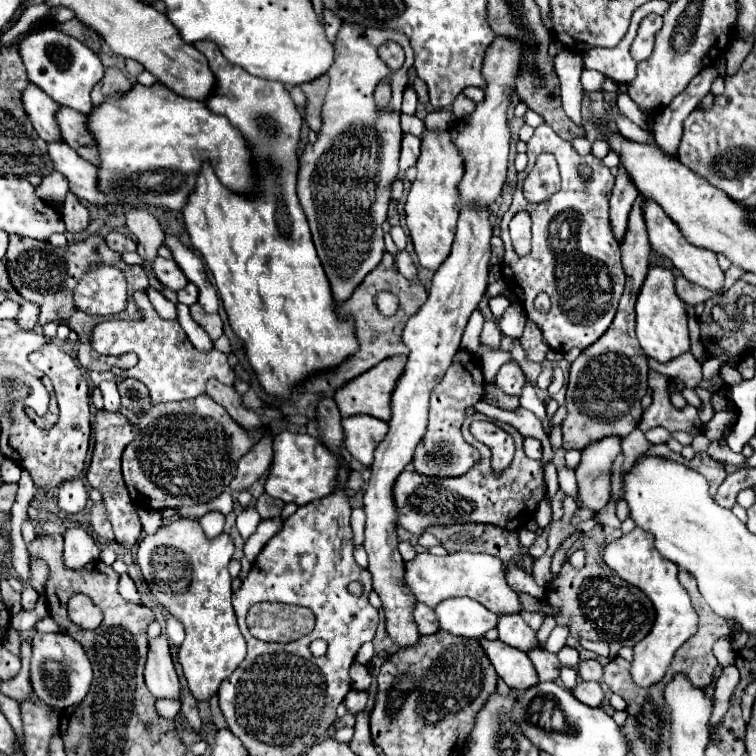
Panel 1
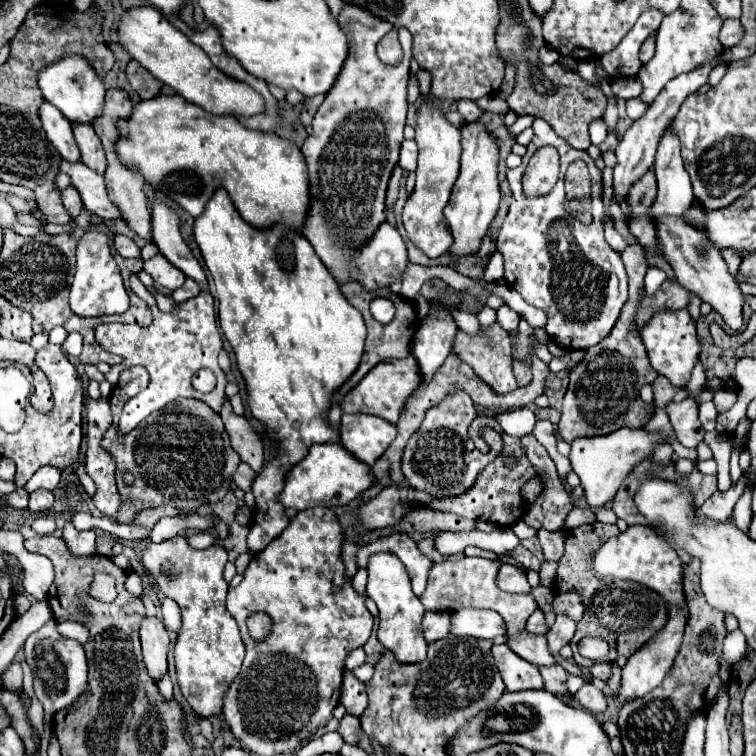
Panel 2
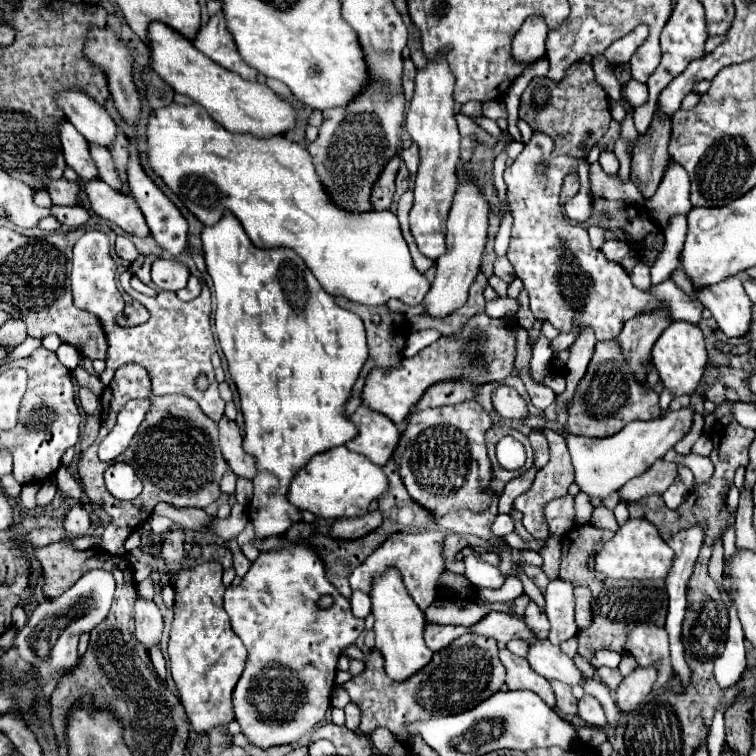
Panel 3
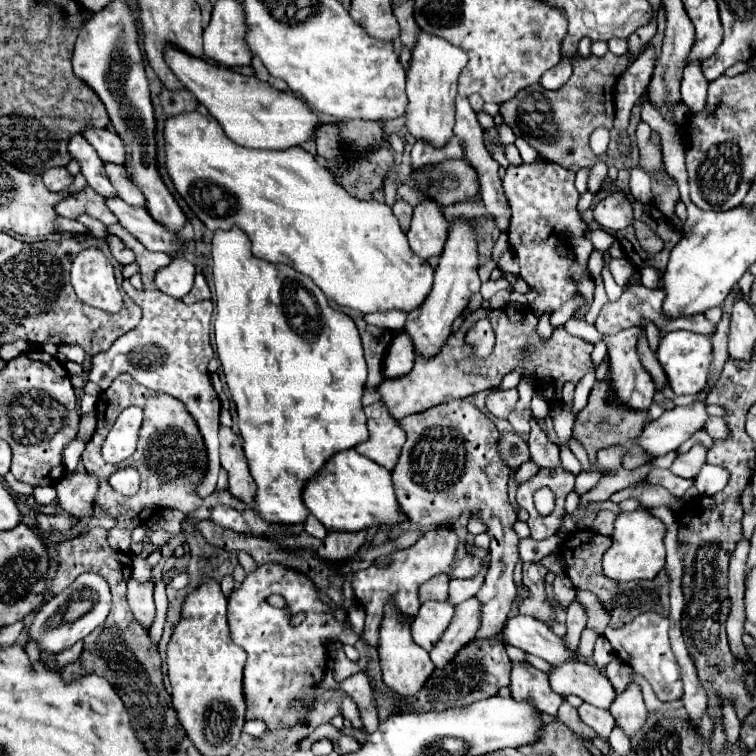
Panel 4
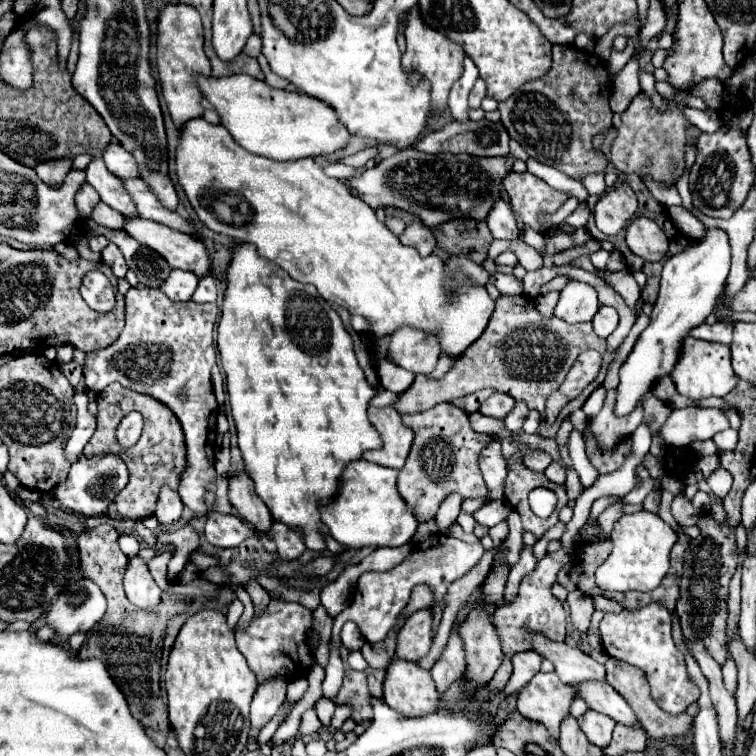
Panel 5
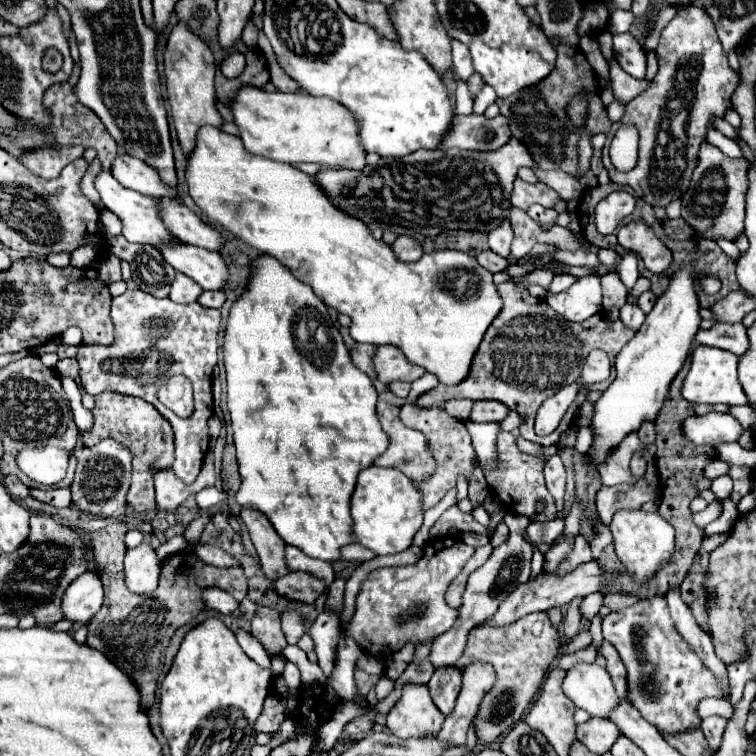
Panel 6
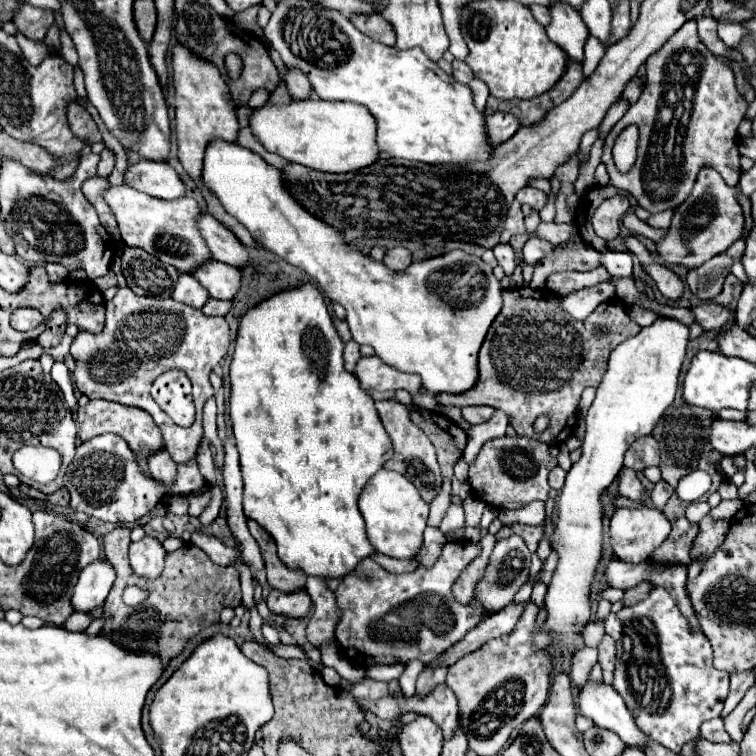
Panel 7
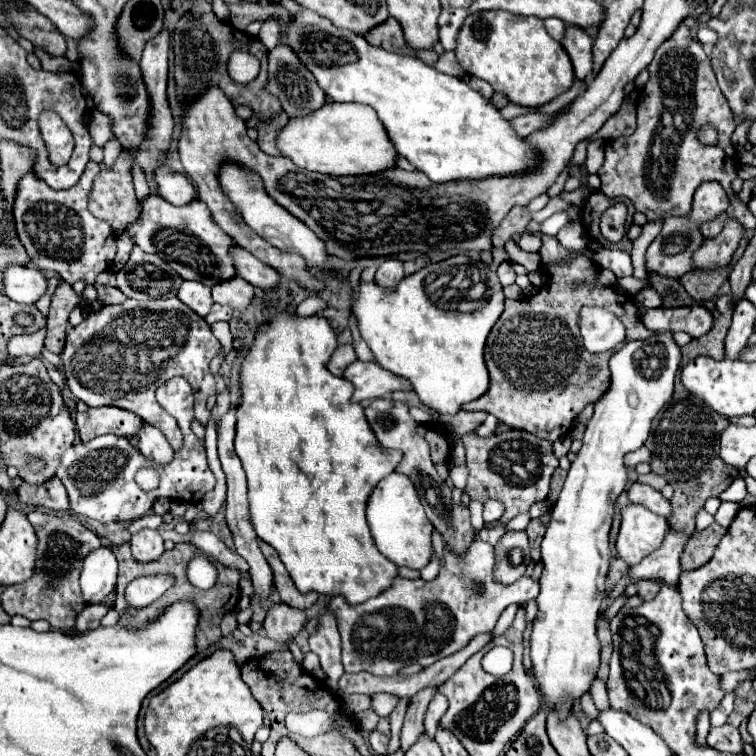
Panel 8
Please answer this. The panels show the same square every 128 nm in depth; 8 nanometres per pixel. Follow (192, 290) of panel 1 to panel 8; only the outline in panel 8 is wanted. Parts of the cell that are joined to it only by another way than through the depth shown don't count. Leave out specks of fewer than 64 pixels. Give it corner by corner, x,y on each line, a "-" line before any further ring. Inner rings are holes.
214,304
212,306
212,312
206,316
206,322
208,324
214,324
218,320
230,320
230,316
232,316
232,310
230,308
224,308
220,304

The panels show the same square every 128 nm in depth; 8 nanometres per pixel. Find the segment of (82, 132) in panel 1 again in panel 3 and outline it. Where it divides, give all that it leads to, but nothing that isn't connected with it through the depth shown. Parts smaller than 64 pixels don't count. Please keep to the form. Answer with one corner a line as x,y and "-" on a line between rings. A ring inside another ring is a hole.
94,144
90,146
90,152
92,152
92,158
94,158
96,166
98,166
100,180
104,180
106,184
110,184
110,188
114,188
118,192
124,192
124,182
118,176
118,170
114,166
112,154
108,150
104,150
104,148
94,148

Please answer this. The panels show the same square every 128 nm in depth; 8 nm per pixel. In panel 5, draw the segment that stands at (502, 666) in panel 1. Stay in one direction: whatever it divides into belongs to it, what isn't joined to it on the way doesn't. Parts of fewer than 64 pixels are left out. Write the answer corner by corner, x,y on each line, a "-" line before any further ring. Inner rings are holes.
540,672
518,692
516,708
526,720
544,724
552,738
558,740
560,722
570,716
570,704
574,698
574,688
562,684
556,672

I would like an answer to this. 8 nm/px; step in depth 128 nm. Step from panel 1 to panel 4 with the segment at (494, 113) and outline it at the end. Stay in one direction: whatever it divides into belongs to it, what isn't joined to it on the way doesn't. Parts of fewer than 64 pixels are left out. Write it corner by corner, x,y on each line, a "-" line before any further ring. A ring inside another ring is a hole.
456,220
450,226
448,240
434,274
434,288
428,294
428,300
420,308
416,308
412,314
408,314
406,324
404,324
404,332
412,338
416,356
434,358
442,350
444,342
452,334
452,322
456,320
456,316
462,314
470,298
480,290
480,278
478,278
476,268
478,268
478,252
476,252
474,228
466,220

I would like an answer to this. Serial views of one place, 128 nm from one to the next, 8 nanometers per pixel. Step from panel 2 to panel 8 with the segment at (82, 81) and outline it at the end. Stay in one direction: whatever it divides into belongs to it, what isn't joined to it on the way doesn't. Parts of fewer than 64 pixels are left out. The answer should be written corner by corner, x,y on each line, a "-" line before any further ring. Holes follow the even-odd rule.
168,166
156,170
156,182
160,188
160,196
174,206
186,206
196,200
196,190
190,180
178,172
172,172

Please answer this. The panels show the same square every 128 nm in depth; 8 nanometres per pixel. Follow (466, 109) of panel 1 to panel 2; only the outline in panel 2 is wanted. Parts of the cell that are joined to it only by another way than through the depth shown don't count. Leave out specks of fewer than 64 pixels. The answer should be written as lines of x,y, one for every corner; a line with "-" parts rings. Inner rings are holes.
458,100
458,112
466,122
476,122
482,116
482,110
472,100

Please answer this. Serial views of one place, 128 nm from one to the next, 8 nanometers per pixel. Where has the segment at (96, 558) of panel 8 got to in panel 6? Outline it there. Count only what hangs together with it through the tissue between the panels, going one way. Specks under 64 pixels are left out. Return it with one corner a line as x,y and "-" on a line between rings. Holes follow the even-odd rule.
84,572
66,590
62,610
68,620
76,624
88,624
92,616
102,608
102,600
102,584
94,584
94,572

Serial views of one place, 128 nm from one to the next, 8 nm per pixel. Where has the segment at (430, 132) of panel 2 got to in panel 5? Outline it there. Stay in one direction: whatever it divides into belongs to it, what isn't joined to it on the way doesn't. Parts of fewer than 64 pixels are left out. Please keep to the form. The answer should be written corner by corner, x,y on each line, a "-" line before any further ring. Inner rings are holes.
414,6
408,12
408,20
406,20
406,52
402,54
402,64
406,70
414,70
420,72
420,76
424,76
426,80
430,80
432,84
432,106
434,110
442,110
448,102
448,92
450,86
454,84
454,80
458,80
460,76
460,68
462,68
462,60
464,60
464,50
460,48
460,44
454,44
452,40
448,40
446,36
442,36
440,32
432,30
420,16
418,6
-
412,222
410,226
406,226
406,230
400,236
400,242
404,246
416,248
420,256
428,256
436,248
434,232
430,228
424,228
424,224
420,224
420,222

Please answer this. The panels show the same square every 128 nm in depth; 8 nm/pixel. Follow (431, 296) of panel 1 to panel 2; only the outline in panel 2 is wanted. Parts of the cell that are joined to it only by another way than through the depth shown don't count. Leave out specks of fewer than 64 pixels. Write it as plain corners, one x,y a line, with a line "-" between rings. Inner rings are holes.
430,310
430,314
422,320
410,344
410,352
420,362
422,384
428,384
434,372
444,364
446,356
452,350
456,332
458,326
454,324
448,310
-
380,554
372,556
368,562
368,596
376,602
380,612
380,626
378,626
378,642
388,648
398,662
402,664
416,664
426,660
426,640
422,636
422,618
426,614
420,598
412,592
412,586
408,584
408,572
404,572
404,564
396,560
394,556

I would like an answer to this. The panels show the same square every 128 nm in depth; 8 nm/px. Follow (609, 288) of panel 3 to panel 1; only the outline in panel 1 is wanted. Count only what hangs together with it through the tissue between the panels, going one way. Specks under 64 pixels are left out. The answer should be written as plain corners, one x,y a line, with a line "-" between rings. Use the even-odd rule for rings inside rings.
540,124
534,136
528,140
528,162
534,164
538,154
542,152
550,152
556,156
562,174
562,188
546,202
530,204
522,196
522,180
526,176
526,170
518,172
518,186
512,206
504,214
500,224
500,238
504,242
502,276
508,290
524,306
528,318
540,326
544,340
550,344
552,350
584,350
594,344
612,324
626,282
626,274
620,262
620,246
612,234
608,220
608,200
614,178
602,160
594,158
592,154
580,156
572,148
572,144
562,140
548,124
-
580,164
588,164
592,168
590,180
580,178
-
522,210
528,212
532,218
532,250
526,256
518,256
514,252
508,234
508,220
512,220
512,216
-
540,292
546,292
550,296
548,312
534,310
534,298

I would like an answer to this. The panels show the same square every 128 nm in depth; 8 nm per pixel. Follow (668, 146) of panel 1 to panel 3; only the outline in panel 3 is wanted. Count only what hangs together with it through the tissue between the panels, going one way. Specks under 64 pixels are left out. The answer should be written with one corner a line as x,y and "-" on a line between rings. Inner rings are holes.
676,162
668,166
668,172
664,174
660,188
652,198
646,200
646,208
652,212
654,220
662,228
666,226
670,216
690,212
690,184
684,168
680,168

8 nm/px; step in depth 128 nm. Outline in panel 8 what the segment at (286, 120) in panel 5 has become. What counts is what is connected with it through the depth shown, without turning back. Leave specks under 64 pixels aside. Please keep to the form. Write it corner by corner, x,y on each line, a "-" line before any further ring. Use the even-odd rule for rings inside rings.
328,102
320,112
304,120
290,120
278,134
278,148
296,166
326,176
364,176
396,168
398,152
384,132
374,108
366,104

